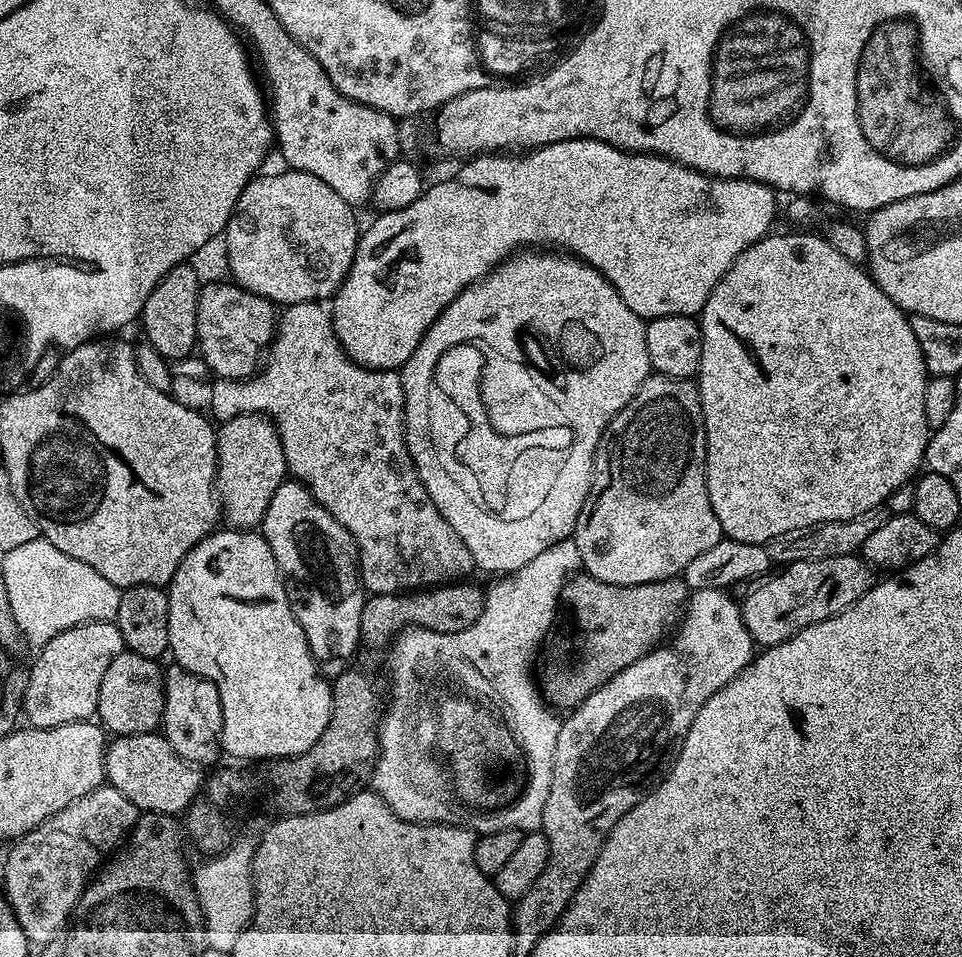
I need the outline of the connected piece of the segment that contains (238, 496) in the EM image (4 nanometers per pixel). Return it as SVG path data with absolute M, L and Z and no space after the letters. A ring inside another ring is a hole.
M239 416L216 428L216 486L222 516L236 530L263 525L270 498L289 475L284 447L276 425L266 416Z

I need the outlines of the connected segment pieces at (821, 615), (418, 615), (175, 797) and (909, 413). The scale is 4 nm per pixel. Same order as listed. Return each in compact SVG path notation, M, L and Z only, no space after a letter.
M856 554L839 556L838 558L794 562L781 567L777 572L780 572L777 576L775 574L769 575L763 582L757 583L755 585L757 588L745 600L742 600L742 611L746 626L750 630L753 641L764 648L772 648L776 644L786 642L806 626L817 624L831 616L837 616L843 608L849 608L855 600L862 598L862 594L869 592L874 583L872 565Z
M453 582L443 586L433 586L427 590L412 590L407 594L397 594L391 592L385 596L375 594L369 595L364 601L364 609L362 610L362 622L360 623L360 634L365 641L372 640L379 645L393 629L400 627L400 624L408 623L408 620L416 619L424 627L430 624L433 628L451 629L456 628L462 630L469 628L480 615L483 614L485 593L479 592L472 584L464 584L468 582Z
M156 732L146 734L134 734L133 736L116 736L115 739L105 747L104 750L104 775L111 787L117 788L134 806L144 814L180 814L193 803L196 791L201 791L202 778L201 769L190 765L170 746L163 735Z
M792 231L796 232L790 233L789 236L769 234L763 236L758 243L751 244L732 263L730 270L726 270L726 274L718 282L718 286L714 286L706 306L698 314L698 323L702 334L702 362L698 373L698 387L700 390L700 405L704 411L704 429L708 439L708 493L710 494L710 506L714 510L714 514L718 514L718 522L722 526L727 539L750 542L751 544L767 545L770 538L775 538L778 534L786 534L789 530L802 530L822 522L849 520L858 514L866 514L866 510L881 507L887 501L888 496L894 494L894 490L898 490L903 484L909 483L921 471L924 464L924 451L928 448L930 439L930 429L926 422L926 386L930 379L930 373L924 361L922 350L918 346L918 338L914 336L911 319L876 285L876 281L857 261L848 260L842 254L838 254L838 250L834 250L832 243L823 235L807 236L804 233L807 231Z

